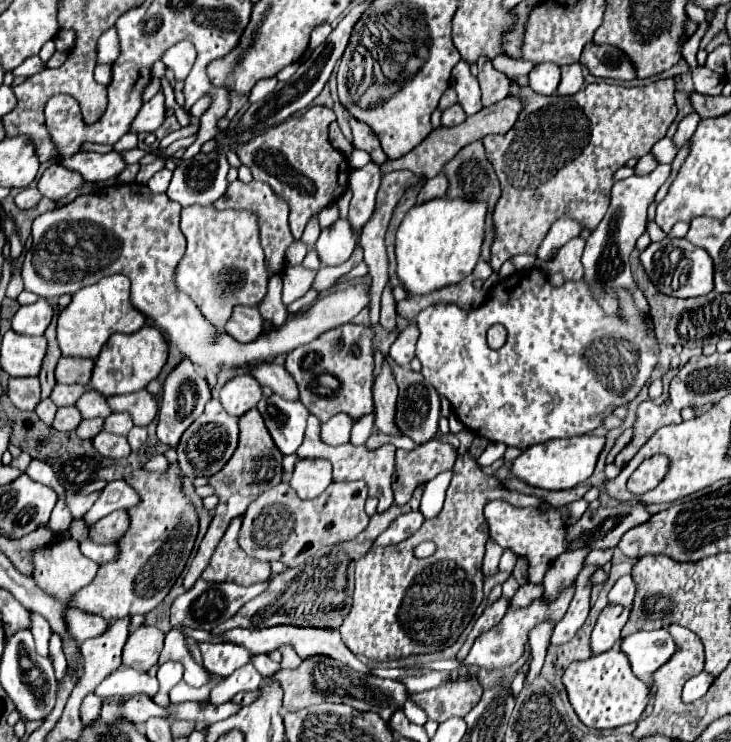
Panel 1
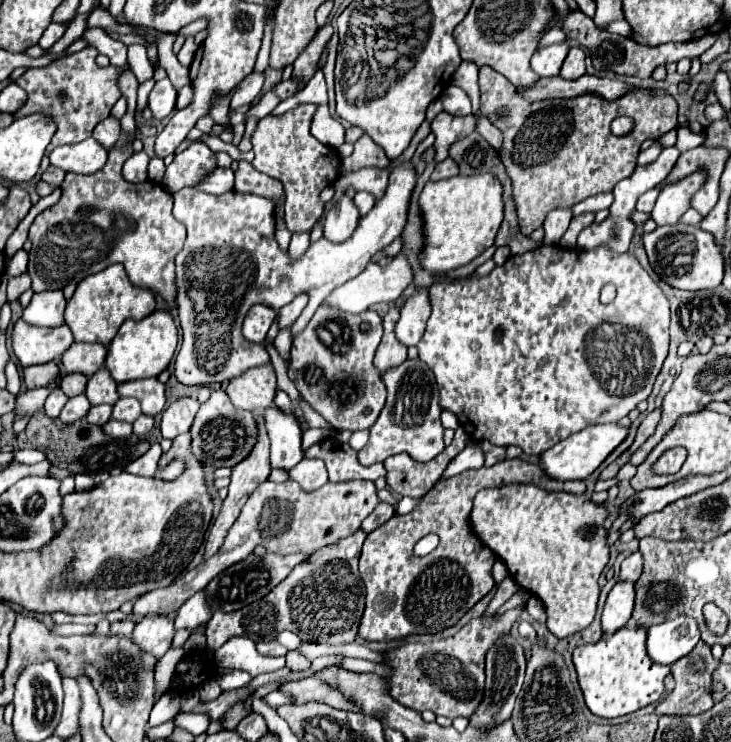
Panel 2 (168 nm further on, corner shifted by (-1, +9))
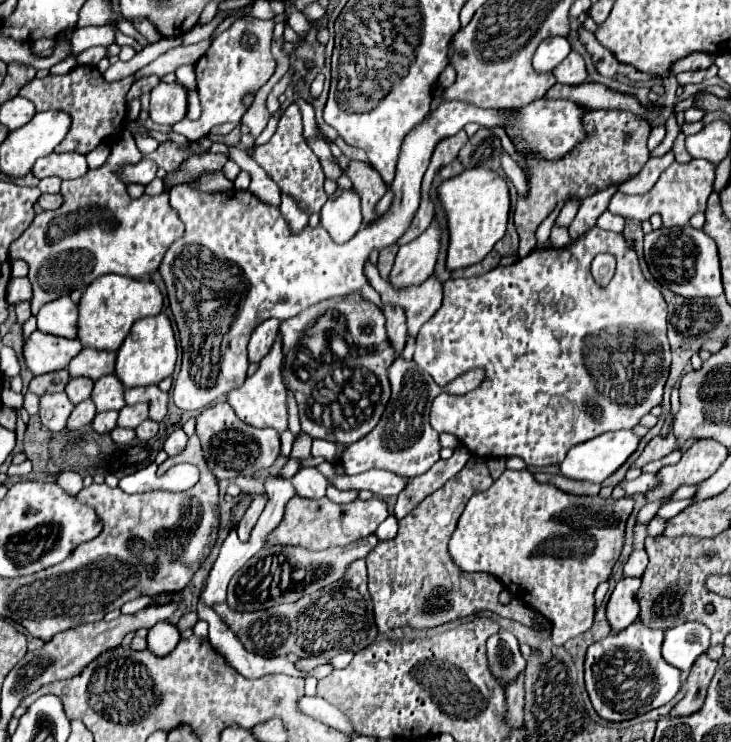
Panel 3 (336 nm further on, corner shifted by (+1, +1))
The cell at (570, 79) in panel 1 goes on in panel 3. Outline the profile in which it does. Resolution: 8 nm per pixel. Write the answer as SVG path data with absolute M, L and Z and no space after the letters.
M570 52L566 60L560 62L560 66L556 66L556 70L552 70L554 76L558 78L560 84L568 84L568 86L576 86L576 84L582 84L588 76L586 72L586 64L584 64L584 58L578 54L578 52Z

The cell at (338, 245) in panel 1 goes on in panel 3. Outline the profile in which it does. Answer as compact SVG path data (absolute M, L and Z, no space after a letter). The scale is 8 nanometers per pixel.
M338 190L324 204L320 218L322 218L322 226L328 230L328 234L332 236L334 242L338 242L338 244L348 242L362 226L358 192Z

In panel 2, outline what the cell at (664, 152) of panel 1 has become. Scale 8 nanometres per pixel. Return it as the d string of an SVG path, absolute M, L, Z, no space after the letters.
M678 126L676 128L676 134L678 134L678 138L676 138L676 148L680 150L680 152L686 152L686 150L690 150L690 148L696 148L696 146L700 146L702 144L702 136L704 136L704 132L702 134L694 134L688 126Z

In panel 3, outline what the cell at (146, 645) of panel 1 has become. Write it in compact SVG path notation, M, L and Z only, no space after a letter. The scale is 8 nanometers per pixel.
M158 622L148 632L148 650L154 654L160 654L160 656L170 654L178 642L180 642L180 632L170 622Z

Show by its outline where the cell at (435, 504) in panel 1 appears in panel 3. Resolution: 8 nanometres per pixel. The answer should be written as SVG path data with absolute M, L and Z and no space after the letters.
M390 514L390 516L382 522L382 526L378 526L378 530L376 530L374 534L376 534L376 538L378 538L380 542L384 542L384 540L392 540L392 538L396 536L396 532L398 532L398 520Z

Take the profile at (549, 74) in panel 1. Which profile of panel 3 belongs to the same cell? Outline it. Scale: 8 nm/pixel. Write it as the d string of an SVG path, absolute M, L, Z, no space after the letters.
M552 36L552 38L546 38L536 54L534 54L534 60L532 64L536 66L538 72L552 72L568 54L570 54L570 42L564 38L564 36Z

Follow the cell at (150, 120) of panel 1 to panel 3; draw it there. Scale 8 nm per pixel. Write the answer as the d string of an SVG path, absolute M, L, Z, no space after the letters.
M164 84L152 88L152 100L150 100L150 118L156 124L174 126L176 122L184 120L188 112L188 90L180 84Z

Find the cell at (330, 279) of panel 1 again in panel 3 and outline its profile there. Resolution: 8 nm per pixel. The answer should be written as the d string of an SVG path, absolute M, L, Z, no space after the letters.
M280 338L276 340L276 346L272 346L270 354L258 364L258 370L246 378L246 382L232 390L228 394L228 404L232 406L232 410L236 412L236 416L254 426L254 428L274 428L278 430L280 434L284 430L288 430L288 390L282 382L282 372L280 372L280 366L282 366L282 346L280 346Z

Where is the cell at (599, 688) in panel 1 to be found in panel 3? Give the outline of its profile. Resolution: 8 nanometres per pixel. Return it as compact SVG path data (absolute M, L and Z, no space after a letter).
M640 620L626 630L594 642L586 654L586 686L594 710L610 722L630 720L638 714L670 702L680 690L682 672L662 658L664 632L644 626Z

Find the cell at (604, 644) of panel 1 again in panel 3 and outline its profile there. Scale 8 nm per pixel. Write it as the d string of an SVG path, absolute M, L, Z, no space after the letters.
M622 578L616 584L606 608L608 622L614 632L620 632L628 628L632 622L636 622L640 614L640 606L636 600L638 588L640 588L640 578Z

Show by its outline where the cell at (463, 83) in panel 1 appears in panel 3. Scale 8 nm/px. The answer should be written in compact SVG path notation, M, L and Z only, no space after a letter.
M506 152L502 154L502 168L504 168L506 176L512 180L512 184L516 186L518 196L526 198L526 194L528 194L528 176L526 176L526 172Z

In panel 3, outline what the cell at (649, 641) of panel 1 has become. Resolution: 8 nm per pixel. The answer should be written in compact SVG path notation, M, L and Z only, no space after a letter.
M686 622L666 630L662 654L664 660L682 672L690 672L700 654L710 648L710 630L700 622Z

